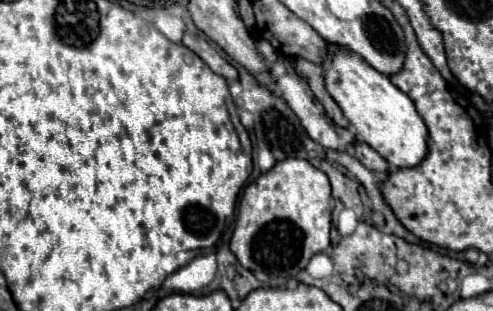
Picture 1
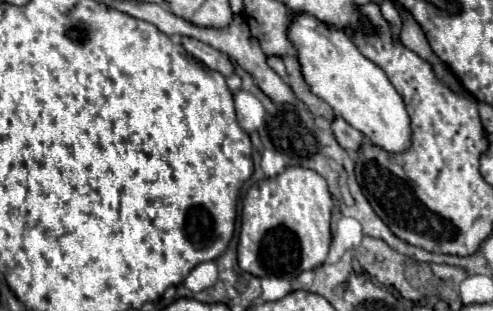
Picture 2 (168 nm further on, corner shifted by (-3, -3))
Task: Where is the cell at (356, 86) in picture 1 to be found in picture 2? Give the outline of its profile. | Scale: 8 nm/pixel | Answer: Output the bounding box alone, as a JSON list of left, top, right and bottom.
[288,12,410,152]

